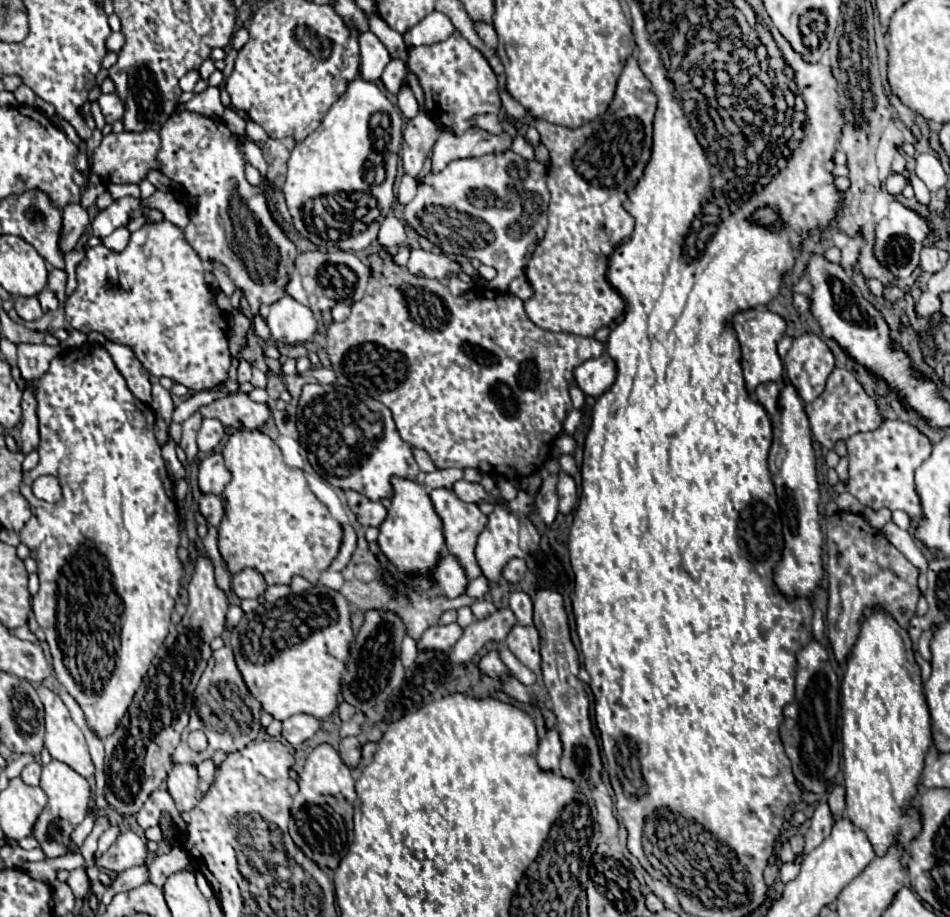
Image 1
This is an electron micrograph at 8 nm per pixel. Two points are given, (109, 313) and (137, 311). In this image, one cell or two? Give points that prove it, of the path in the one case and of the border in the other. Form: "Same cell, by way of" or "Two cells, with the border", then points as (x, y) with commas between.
Same cell, by way of (123, 306)

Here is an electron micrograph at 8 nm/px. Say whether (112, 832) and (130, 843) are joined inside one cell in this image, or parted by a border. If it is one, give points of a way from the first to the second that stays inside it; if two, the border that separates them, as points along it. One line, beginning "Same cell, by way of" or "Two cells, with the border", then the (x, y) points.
Two cells, with the border (95, 858), (101, 858), (109, 850), (109, 847), (111, 847), (111, 845), (113, 845), (113, 843), (117, 840), (117, 837), (120, 835), (120, 833)

